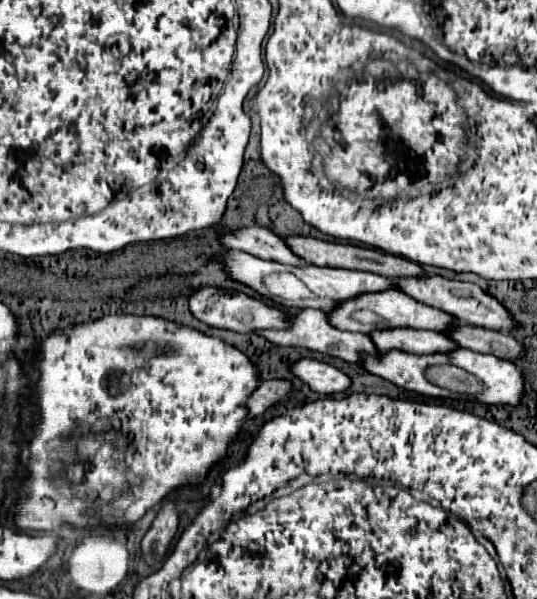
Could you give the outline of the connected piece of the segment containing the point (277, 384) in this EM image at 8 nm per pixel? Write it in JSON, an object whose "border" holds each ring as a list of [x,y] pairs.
{"border":[[[267,380],[267,382],[261,382],[255,388],[255,392],[249,396],[249,400],[245,402],[247,418],[255,418],[255,416],[263,414],[269,406],[279,402],[291,388],[293,386],[287,380]]]}

